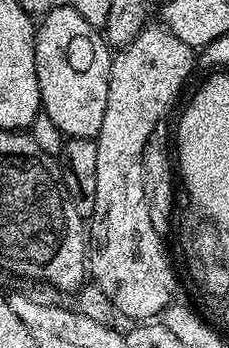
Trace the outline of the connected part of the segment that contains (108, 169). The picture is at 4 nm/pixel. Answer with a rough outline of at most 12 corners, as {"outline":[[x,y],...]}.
{"outline":[[146,26],[113,55],[87,271],[153,321],[177,275],[151,225],[143,153],[195,67]]}

